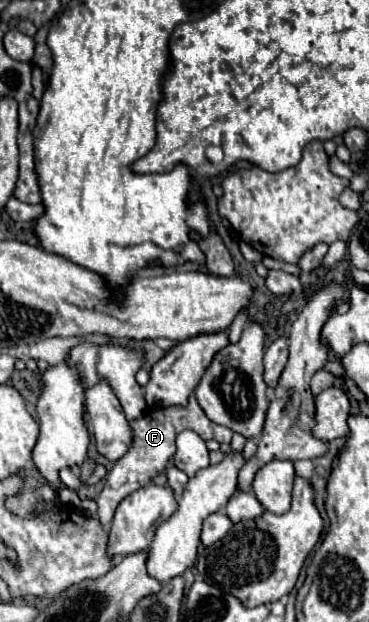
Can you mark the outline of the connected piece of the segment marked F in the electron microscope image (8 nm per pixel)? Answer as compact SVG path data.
M189 396L187 406L167 406L167 408L151 408L147 410L141 418L131 420L129 422L133 436L131 436L131 446L129 450L115 462L113 470L109 472L107 480L105 480L105 490L99 494L97 498L97 516L99 522L105 526L113 520L115 508L119 506L119 502L123 498L127 498L129 494L133 494L135 490L147 486L157 474L161 474L167 466L167 462L173 458L173 450L175 450L175 438L179 432L183 430L193 430L197 432L203 440L217 440L217 442L231 442L233 432L225 426L219 426L215 422L211 422L205 412L201 410L201 406L197 404L195 396Z

